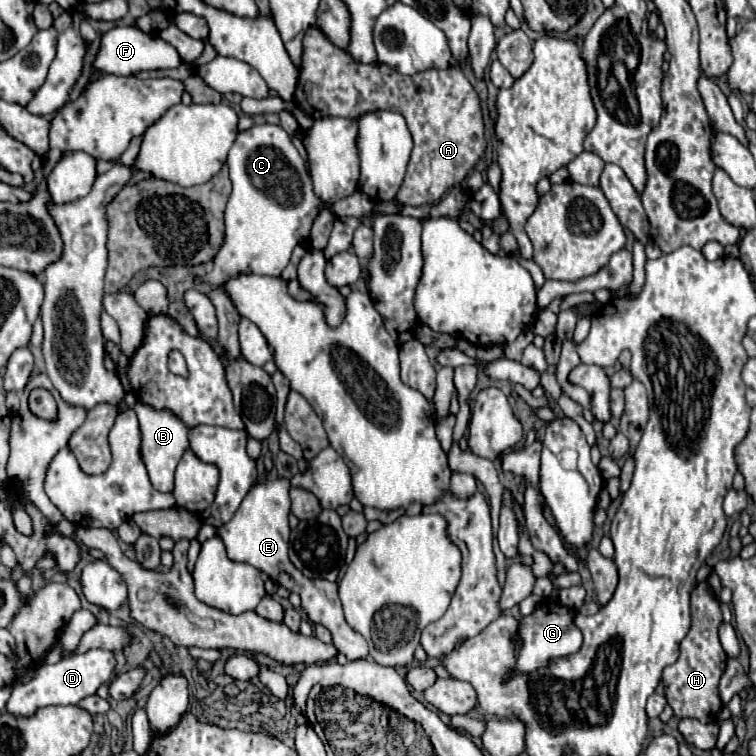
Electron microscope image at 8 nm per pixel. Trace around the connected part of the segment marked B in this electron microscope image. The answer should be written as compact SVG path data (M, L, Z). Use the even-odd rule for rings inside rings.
M139 400L135 402L133 410L137 412L137 418L139 418L139 424L141 424L141 434L143 434L141 456L143 456L143 462L147 466L151 484L159 492L171 492L173 490L175 466L179 464L183 452L189 446L187 426L183 426L183 422L179 422L179 418L175 418L175 414L171 414L171 410L155 410L155 408L147 406L145 402L139 402Z

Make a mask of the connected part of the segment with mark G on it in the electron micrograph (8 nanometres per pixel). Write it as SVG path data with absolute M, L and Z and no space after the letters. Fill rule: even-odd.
M545 602L533 614L521 618L519 636L523 640L523 648L521 648L521 654L519 654L519 660L517 660L517 668L521 672L533 672L539 666L545 666L549 662L549 658L569 656L569 654L575 654L581 648L583 636L573 626L573 614L575 614L573 610L569 610L561 604Z

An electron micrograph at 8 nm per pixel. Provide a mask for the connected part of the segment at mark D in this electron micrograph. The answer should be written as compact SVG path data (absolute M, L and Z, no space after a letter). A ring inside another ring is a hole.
M89 650L85 654L75 654L61 658L57 664L43 664L35 672L35 678L25 684L15 684L11 698L7 702L7 712L15 716L31 716L35 710L53 704L77 704L89 694L95 694L97 688L109 680L115 668L115 656L107 650Z

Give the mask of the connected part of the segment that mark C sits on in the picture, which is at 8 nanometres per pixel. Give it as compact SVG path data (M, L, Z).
M253 124L249 130L239 132L235 144L227 156L229 178L233 182L233 192L229 196L225 208L225 242L215 256L215 268L211 274L203 278L195 278L195 284L207 282L215 288L223 288L231 278L239 274L263 274L263 276L279 276L283 268L289 264L291 250L307 242L309 230L317 214L325 208L325 204L313 194L311 176L305 168L305 160L297 152L291 142L291 136L275 124Z

